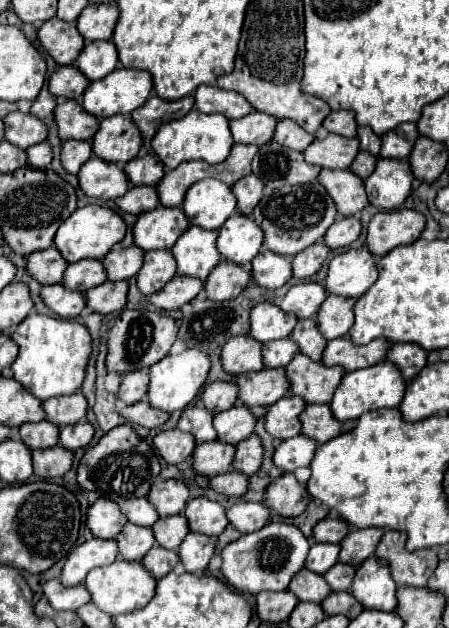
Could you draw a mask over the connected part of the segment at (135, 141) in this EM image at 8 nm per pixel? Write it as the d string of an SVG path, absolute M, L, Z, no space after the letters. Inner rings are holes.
M111 116L101 120L101 128L93 138L93 154L115 164L133 160L143 146L137 124L127 116Z

